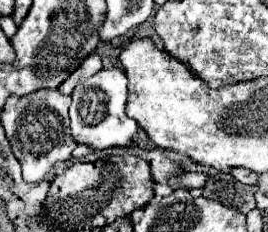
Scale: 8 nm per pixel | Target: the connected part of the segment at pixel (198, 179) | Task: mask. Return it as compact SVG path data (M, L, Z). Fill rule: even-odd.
M186 172L182 174L182 178L178 178L178 182L182 182L182 186L190 186L190 188L202 188L206 184L208 176L206 174L196 174L196 172Z

